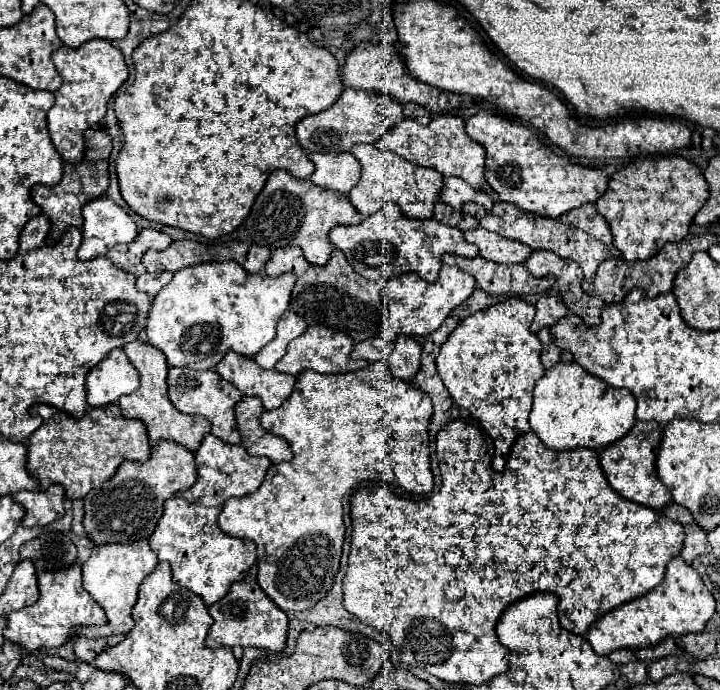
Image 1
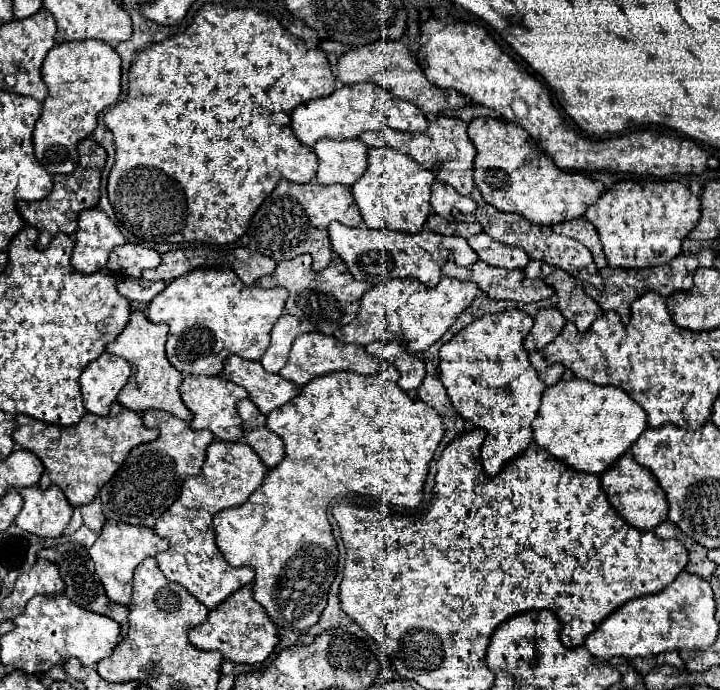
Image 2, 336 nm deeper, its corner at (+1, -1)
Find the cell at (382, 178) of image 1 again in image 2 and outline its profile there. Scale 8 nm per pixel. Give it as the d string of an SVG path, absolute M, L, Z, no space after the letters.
M369 148L369 166L367 172L351 186L351 194L361 210L363 222L369 228L399 230L417 234L423 230L427 216L431 214L429 194L433 184L433 174L423 170L413 158L401 154L395 148Z

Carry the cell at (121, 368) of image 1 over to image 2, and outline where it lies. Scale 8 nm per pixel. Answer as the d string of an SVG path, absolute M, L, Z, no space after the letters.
M103 352L83 370L79 378L85 410L97 416L107 416L111 404L115 402L119 390L127 384L129 376L131 366L127 360Z

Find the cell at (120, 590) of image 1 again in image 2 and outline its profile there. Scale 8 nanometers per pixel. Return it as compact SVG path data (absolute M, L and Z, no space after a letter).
M107 520L101 534L97 536L95 544L89 548L89 554L95 562L95 570L99 580L103 582L103 588L107 592L107 596L117 602L117 604L129 604L131 600L131 588L133 588L133 572L135 568L149 556L157 556L159 552L167 550L167 540L163 540L161 536L157 536L151 528L145 526L131 526L125 522L113 522Z

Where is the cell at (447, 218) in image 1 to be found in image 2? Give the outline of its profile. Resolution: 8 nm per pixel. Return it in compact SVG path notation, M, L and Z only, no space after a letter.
M431 214L431 216L427 218L425 228L433 230L433 232L439 232L439 234L445 234L445 236L455 234L455 222L447 222L445 218L441 218L441 216L437 216L437 214Z

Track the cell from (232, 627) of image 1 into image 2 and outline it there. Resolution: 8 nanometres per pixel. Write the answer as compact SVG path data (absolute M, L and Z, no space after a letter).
M243 586L215 610L211 610L203 624L189 630L189 640L199 650L219 650L223 658L235 664L259 664L273 652L279 642L277 628L265 614L263 606L253 600L251 586Z

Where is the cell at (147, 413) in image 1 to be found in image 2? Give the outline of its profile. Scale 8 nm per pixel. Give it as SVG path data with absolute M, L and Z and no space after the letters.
M141 310L131 312L125 330L119 334L117 340L107 344L109 354L117 354L117 356L125 358L131 364L131 378L125 384L125 388L119 392L117 400L125 408L135 410L135 412L145 412L149 408L159 408L159 410L171 412L173 416L189 422L191 412L181 402L181 396L179 396L179 390L177 390L183 376L167 360L167 356L165 356L165 340L167 340L167 326L165 324L149 322L147 316Z

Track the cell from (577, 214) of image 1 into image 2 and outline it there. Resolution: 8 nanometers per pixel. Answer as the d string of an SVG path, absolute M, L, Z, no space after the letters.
M581 216L581 218L575 218L575 220L569 220L569 222L555 224L555 226L551 226L551 230L553 230L555 234L569 236L569 238L581 242L581 244L593 254L595 266L597 266L599 270L607 266L605 254L603 254L603 250L601 250L601 242L599 242L599 236L597 236L597 230L595 230L593 224L587 222L583 216Z

